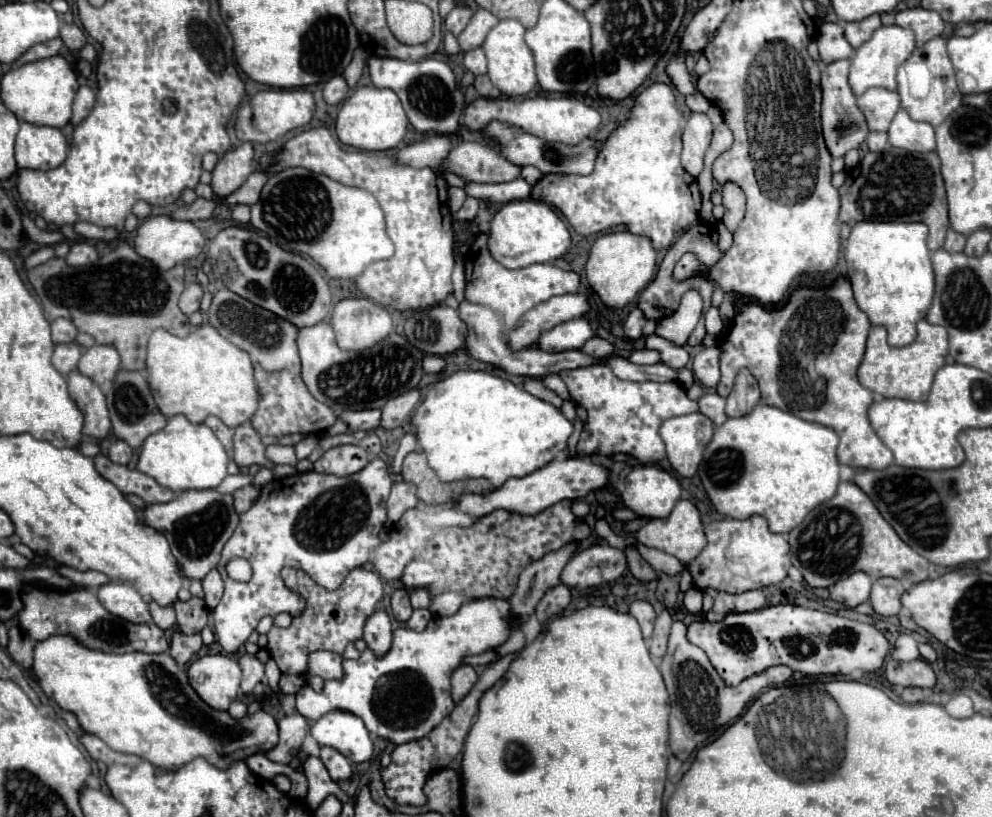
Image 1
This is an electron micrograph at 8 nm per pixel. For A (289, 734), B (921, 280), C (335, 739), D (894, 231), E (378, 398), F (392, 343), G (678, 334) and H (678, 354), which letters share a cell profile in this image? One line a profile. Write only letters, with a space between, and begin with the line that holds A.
A
B D
C
E F
G
H

